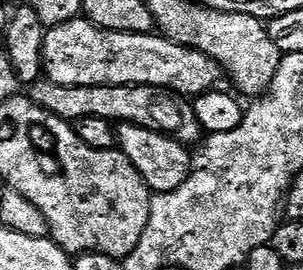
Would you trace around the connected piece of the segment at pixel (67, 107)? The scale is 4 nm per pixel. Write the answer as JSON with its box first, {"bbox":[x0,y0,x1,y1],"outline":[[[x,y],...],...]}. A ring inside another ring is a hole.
{"bbox":[30,82,205,146],"outline":[[[37,82],[31,85],[30,99],[33,104],[38,104],[53,112],[58,118],[69,122],[79,122],[86,118],[102,118],[160,132],[185,146],[199,145],[205,135],[204,127],[198,122],[195,103],[189,97],[173,92],[170,88],[155,88],[141,84],[58,86],[51,82]]]}

